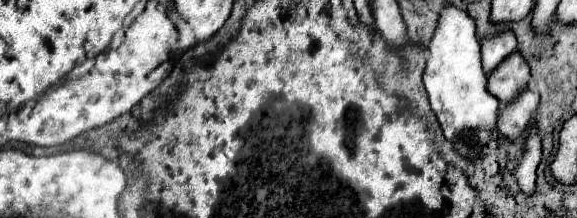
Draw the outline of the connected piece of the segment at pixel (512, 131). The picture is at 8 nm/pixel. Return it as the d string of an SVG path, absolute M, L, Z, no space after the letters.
M528 86L528 90L524 90L522 98L516 98L516 102L512 102L512 106L502 106L500 108L500 122L498 122L498 130L500 134L504 134L508 140L518 140L530 126L532 126L532 118L534 112L538 108L538 94L534 92L532 86Z

